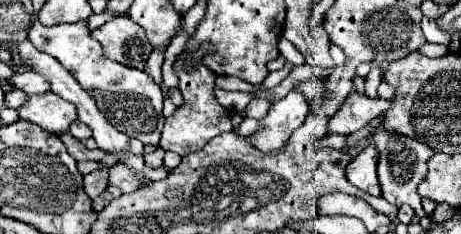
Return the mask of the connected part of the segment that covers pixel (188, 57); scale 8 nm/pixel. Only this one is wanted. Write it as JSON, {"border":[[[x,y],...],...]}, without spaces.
{"border":[[[182,52],[176,56],[174,62],[176,76],[180,78],[180,92],[184,100],[184,106],[177,108],[176,112],[165,119],[161,132],[159,146],[162,150],[172,150],[180,156],[188,152],[202,150],[212,138],[230,132],[232,122],[230,122],[230,110],[226,110],[222,104],[218,104],[214,96],[214,80],[216,76],[202,64],[202,54],[200,52]]]}

